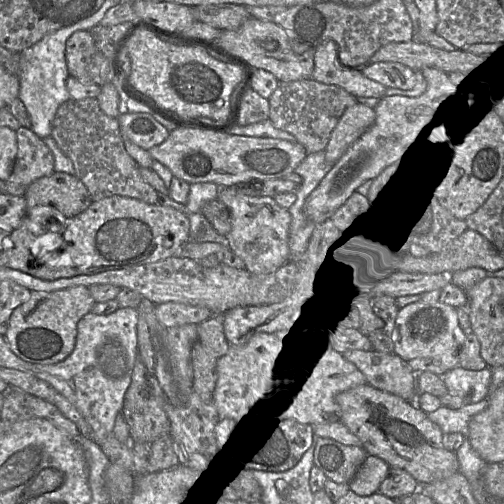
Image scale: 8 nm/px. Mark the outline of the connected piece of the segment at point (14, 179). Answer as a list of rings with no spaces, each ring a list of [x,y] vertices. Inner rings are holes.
[[[31,129],[16,131],[18,151],[13,170],[5,181],[5,193],[24,196],[27,188],[40,178],[54,173],[54,155]]]

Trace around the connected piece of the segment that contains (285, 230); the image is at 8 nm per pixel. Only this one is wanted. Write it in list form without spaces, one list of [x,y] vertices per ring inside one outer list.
[[[226,187],[218,200],[231,214],[231,230],[226,236],[228,248],[244,261],[249,273],[274,274],[290,261],[288,238],[292,216],[288,210],[280,207],[274,198],[253,197],[245,194],[239,187]]]

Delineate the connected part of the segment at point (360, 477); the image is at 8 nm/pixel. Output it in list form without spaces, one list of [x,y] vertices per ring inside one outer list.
[[[367,455],[363,464],[350,481],[349,490],[359,496],[369,496],[378,492],[390,466],[377,456]]]

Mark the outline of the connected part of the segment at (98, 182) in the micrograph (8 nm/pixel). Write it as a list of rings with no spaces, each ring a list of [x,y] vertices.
[[[97,98],[70,99],[63,103],[52,122],[51,137],[72,161],[75,176],[86,186],[93,202],[112,196],[124,196],[147,204],[159,204],[162,194],[143,179],[141,167],[128,154],[118,118],[106,115]]]

